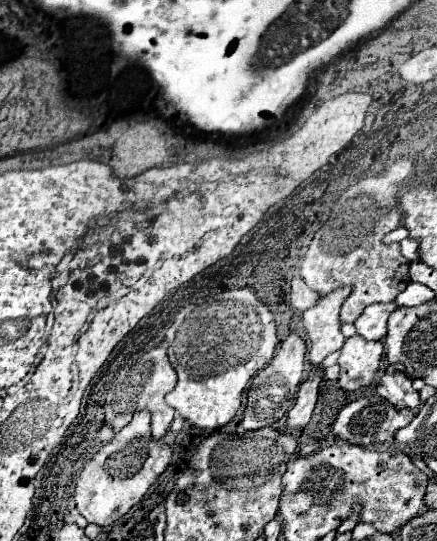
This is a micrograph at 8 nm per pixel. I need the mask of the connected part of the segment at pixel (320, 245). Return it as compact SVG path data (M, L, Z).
M402 156L392 162L384 174L366 176L360 178L358 184L348 188L344 186L344 192L336 200L328 220L322 224L324 230L320 228L308 246L302 260L302 278L314 292L318 292L318 296L326 296L342 286L352 288L352 294L346 298L340 310L342 322L354 322L370 304L394 300L396 294L410 282L410 264L400 254L400 244L384 246L382 238L400 226L402 212L398 210L396 200L412 170L414 162L408 156Z

